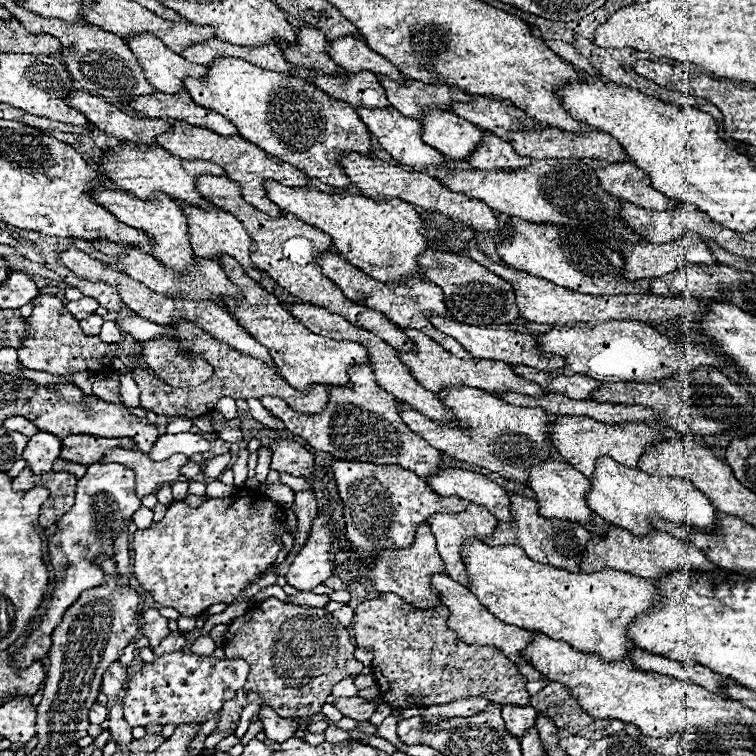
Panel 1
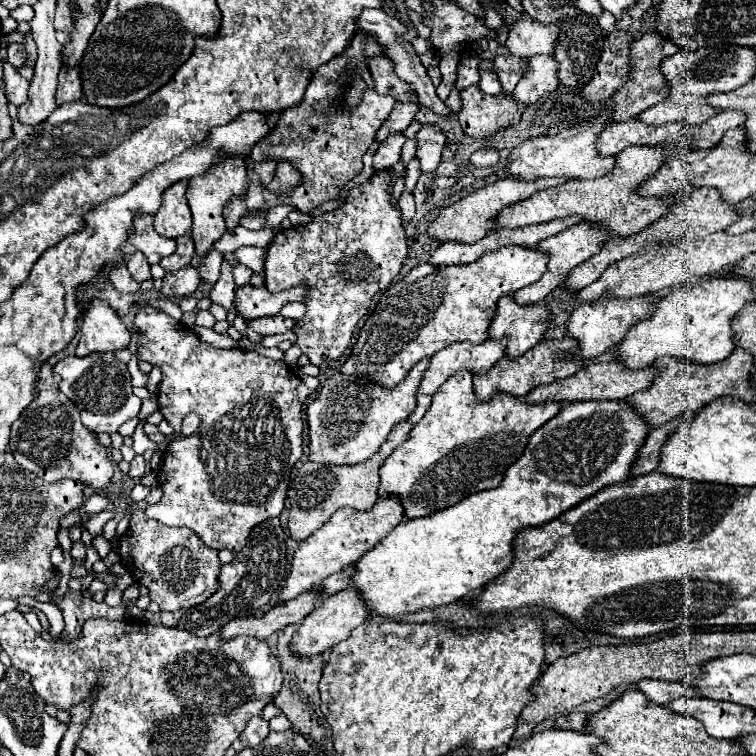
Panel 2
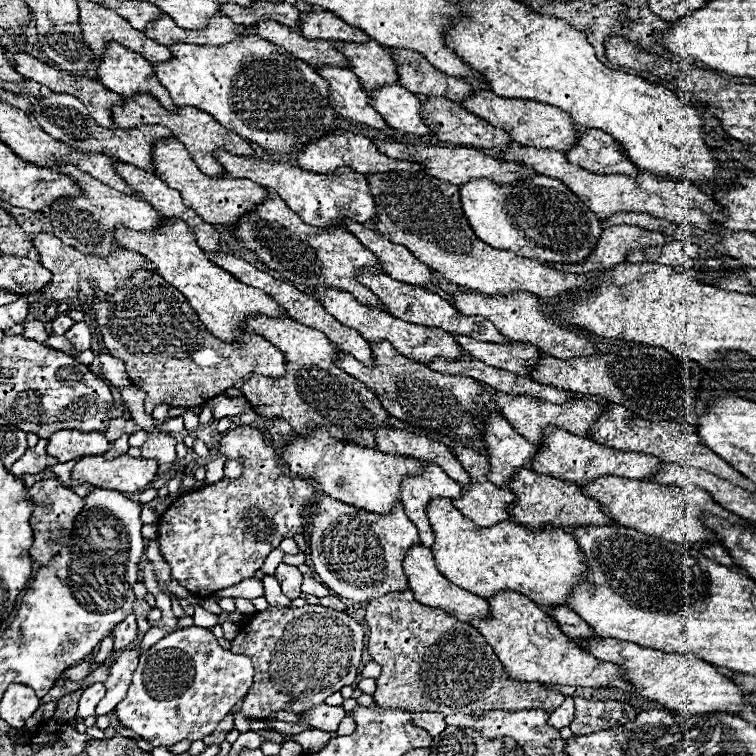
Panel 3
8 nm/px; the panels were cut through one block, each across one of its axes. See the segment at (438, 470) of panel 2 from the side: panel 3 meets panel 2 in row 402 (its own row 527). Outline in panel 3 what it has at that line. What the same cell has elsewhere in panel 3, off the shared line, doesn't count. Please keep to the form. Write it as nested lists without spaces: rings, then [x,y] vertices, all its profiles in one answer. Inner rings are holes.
[[[432,498],[426,514],[434,532],[432,554],[438,570],[448,582],[476,596],[492,598],[496,592],[510,588],[528,596],[538,606],[562,606],[572,586],[586,572],[584,554],[574,542],[574,536],[564,528],[544,526],[544,530],[536,532],[512,520],[480,528],[460,514],[448,498]]]

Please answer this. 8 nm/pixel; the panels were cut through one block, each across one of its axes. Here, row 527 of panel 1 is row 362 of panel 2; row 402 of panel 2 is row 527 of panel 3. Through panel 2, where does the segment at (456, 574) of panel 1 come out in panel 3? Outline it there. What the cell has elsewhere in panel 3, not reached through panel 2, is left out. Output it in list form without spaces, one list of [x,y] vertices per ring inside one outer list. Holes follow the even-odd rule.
[[[424,462],[424,474],[416,478],[404,478],[404,486],[400,486],[400,502],[406,510],[406,516],[418,526],[420,542],[426,548],[434,544],[434,536],[426,518],[426,506],[430,498],[460,498],[460,492],[462,486],[452,482],[452,478],[448,478],[434,462]]]

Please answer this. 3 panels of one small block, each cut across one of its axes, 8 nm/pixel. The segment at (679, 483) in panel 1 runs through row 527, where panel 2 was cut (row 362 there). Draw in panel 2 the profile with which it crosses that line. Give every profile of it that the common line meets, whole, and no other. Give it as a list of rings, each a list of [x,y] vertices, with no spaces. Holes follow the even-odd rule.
[[[710,278],[694,286],[682,286],[672,290],[654,304],[650,318],[632,324],[626,332],[626,338],[616,346],[616,362],[628,366],[630,370],[640,370],[652,366],[656,358],[674,356],[686,358],[696,364],[714,364],[734,350],[730,320],[738,310],[752,300],[752,290],[744,280],[732,278]]]

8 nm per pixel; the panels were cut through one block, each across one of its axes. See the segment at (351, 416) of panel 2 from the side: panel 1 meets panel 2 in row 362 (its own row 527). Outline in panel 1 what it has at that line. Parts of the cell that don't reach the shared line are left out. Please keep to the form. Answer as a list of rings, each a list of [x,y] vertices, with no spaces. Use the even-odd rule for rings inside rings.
[[[420,524],[416,528],[416,536],[414,536],[412,546],[402,548],[402,550],[384,548],[370,560],[370,564],[364,558],[360,558],[356,546],[350,544],[350,542],[336,548],[332,560],[336,562],[336,570],[342,570],[342,572],[350,574],[352,580],[356,580],[356,582],[366,580],[364,584],[370,586],[372,590],[380,592],[380,594],[394,592],[406,604],[412,604],[416,608],[434,608],[434,606],[440,604],[438,594],[430,588],[430,576],[436,574],[436,572],[444,572],[444,562],[442,562],[438,550],[436,550],[436,540],[430,532],[430,526],[426,526],[426,524]]]

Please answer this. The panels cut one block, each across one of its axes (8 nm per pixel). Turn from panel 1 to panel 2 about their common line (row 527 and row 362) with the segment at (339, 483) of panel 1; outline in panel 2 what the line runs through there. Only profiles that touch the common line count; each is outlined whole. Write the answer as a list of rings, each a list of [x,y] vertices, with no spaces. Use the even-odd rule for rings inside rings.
[[[512,246],[488,252],[466,266],[440,266],[440,278],[402,278],[394,282],[388,288],[390,294],[382,294],[374,312],[360,328],[352,354],[342,366],[342,374],[358,374],[382,388],[392,388],[404,380],[420,358],[434,356],[454,342],[468,340],[480,344],[488,340],[488,326],[500,296],[540,280],[546,272],[546,262],[548,256],[536,248]],[[416,282],[420,282],[420,288]],[[386,306],[398,310],[388,310]]]

